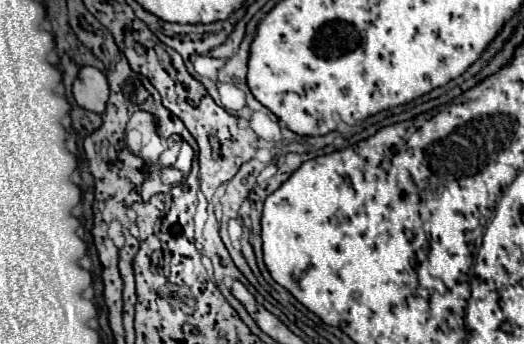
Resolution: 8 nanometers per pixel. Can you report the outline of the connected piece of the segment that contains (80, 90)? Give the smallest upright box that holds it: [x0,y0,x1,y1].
[73,66,109,114]

